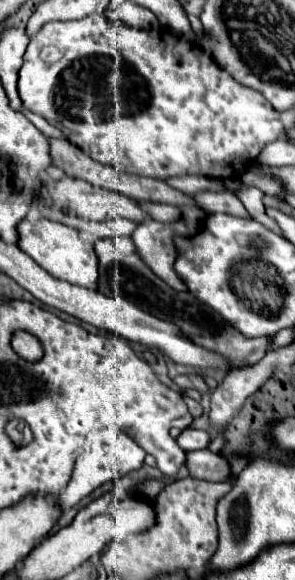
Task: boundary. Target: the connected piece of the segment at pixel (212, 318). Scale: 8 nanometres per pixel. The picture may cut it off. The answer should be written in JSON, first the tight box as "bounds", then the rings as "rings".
{"bounds":[95,238,273,366],"rings":[[[101,238],[95,244],[95,252],[99,256],[99,274],[101,274],[99,292],[127,298],[129,302],[135,302],[139,308],[147,310],[149,314],[155,314],[157,318],[177,324],[183,330],[183,334],[187,334],[193,342],[199,342],[201,346],[207,346],[209,350],[225,354],[225,358],[229,358],[235,366],[257,364],[263,358],[263,354],[267,354],[269,346],[273,344],[273,336],[259,336],[259,338],[243,336],[231,324],[223,322],[223,318],[215,310],[199,302],[189,290],[187,292],[173,290],[159,276],[155,276],[151,268],[141,260],[131,238]]]}

